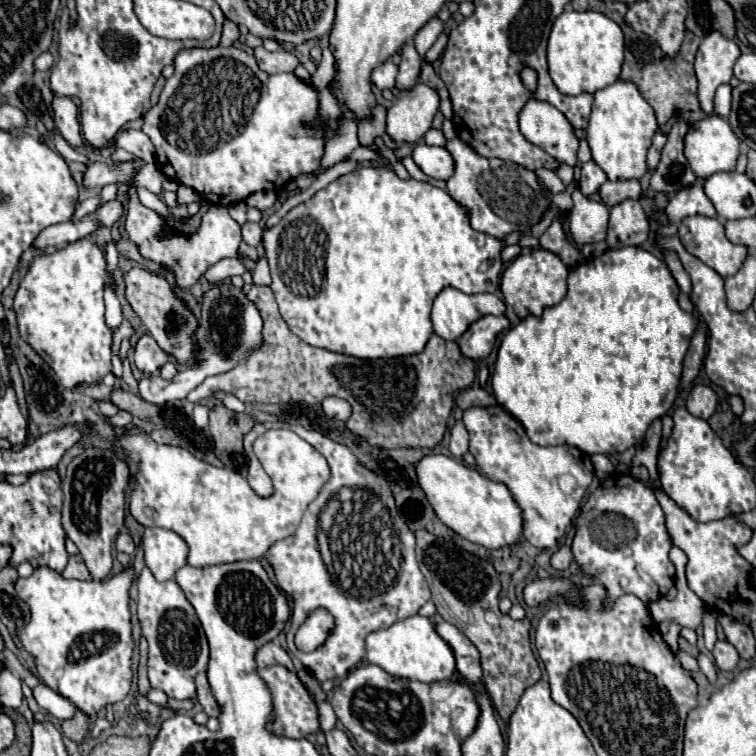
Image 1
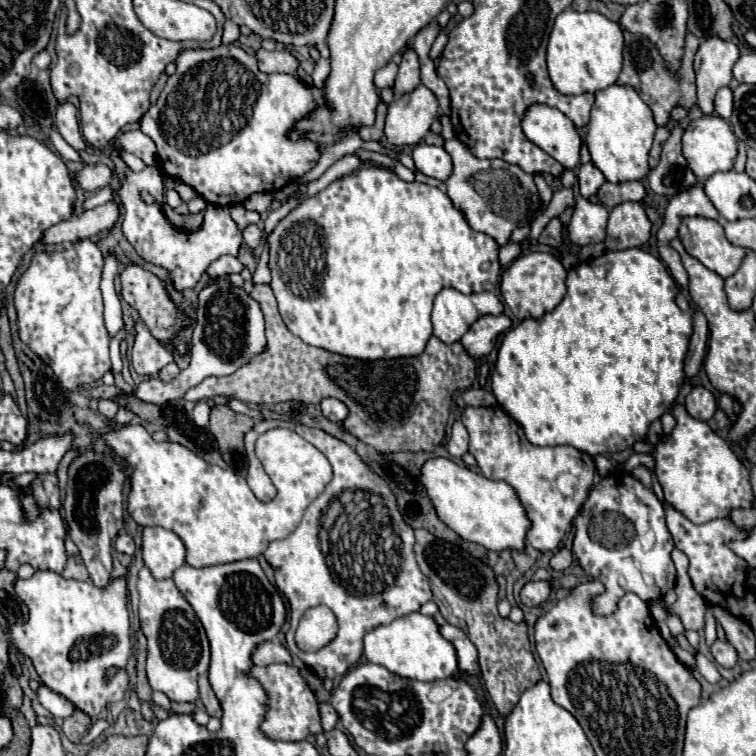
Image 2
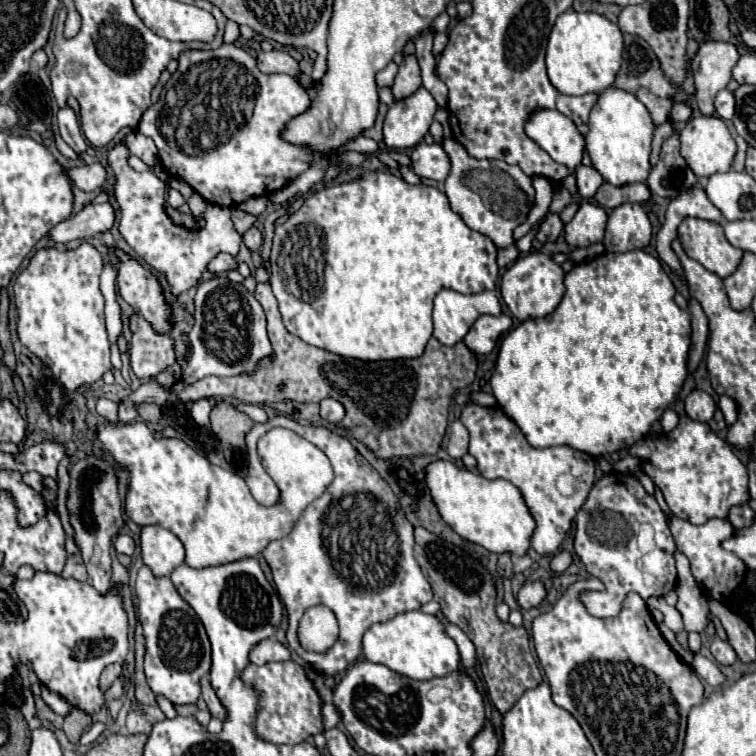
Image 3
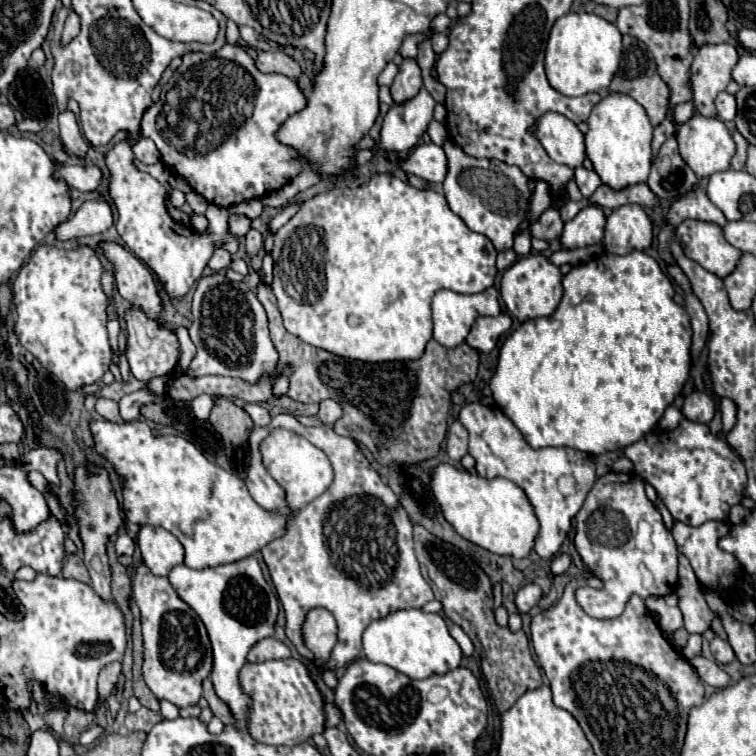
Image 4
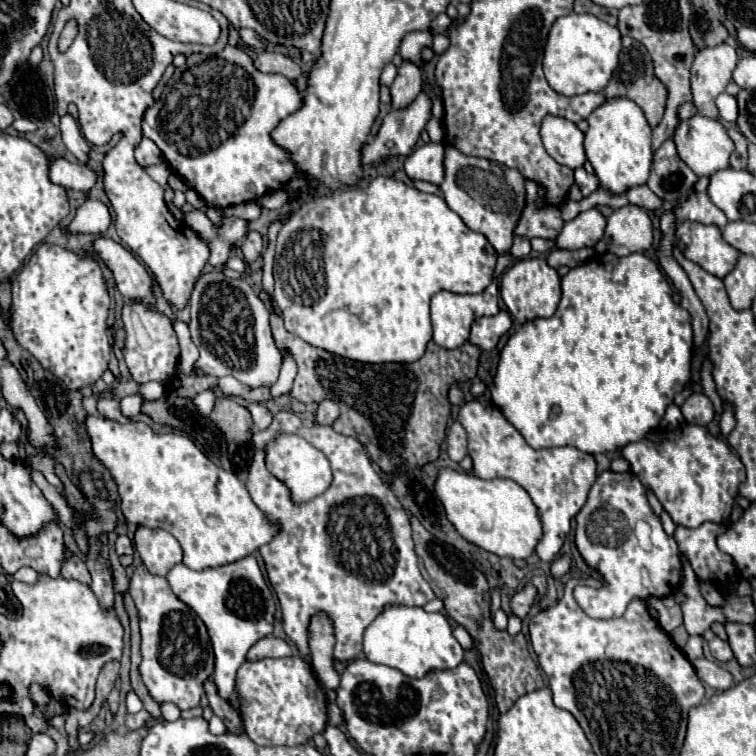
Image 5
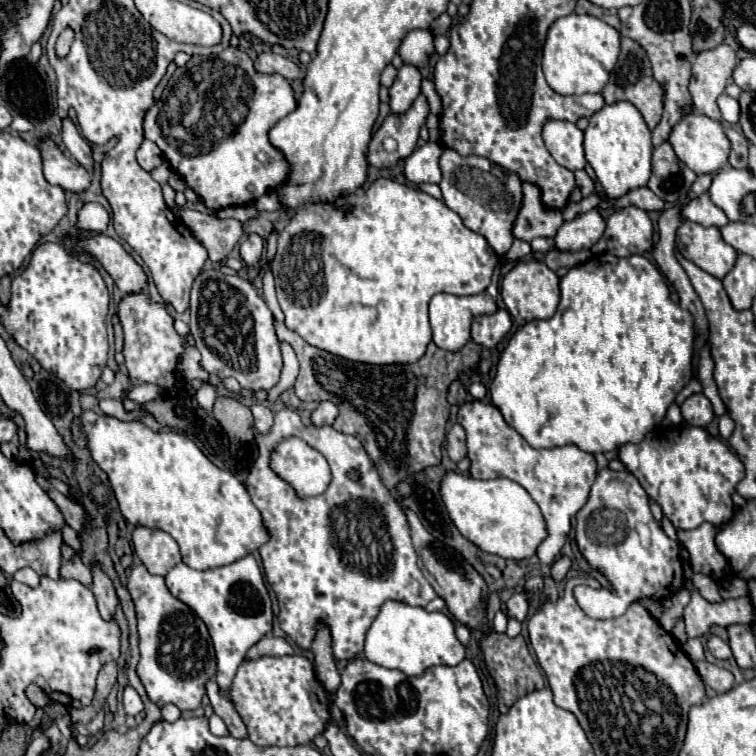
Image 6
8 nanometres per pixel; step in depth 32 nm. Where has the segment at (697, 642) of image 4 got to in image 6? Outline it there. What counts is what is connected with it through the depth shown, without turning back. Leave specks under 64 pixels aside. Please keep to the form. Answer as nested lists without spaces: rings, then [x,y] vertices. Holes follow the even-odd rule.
[[[688,638],[688,642],[684,644],[684,652],[688,654],[688,658],[690,658],[692,662],[704,660],[704,648],[702,648],[700,638]]]

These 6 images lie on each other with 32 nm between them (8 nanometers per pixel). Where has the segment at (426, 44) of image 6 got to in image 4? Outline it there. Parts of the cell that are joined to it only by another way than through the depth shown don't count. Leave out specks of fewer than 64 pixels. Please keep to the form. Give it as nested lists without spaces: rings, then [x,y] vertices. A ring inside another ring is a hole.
[[[412,34],[412,36],[408,36],[408,38],[404,40],[404,44],[402,44],[400,54],[402,54],[404,58],[416,58],[418,42],[422,42],[424,38],[426,38],[426,34]]]

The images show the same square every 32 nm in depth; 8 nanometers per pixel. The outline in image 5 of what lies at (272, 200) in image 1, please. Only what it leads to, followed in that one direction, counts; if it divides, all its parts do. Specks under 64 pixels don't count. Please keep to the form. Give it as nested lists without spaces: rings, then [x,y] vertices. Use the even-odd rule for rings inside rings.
[[[256,200],[224,208],[226,216],[238,216],[238,218],[244,218],[244,220],[256,220],[260,216],[260,212],[262,212],[262,208],[260,208],[260,204]]]

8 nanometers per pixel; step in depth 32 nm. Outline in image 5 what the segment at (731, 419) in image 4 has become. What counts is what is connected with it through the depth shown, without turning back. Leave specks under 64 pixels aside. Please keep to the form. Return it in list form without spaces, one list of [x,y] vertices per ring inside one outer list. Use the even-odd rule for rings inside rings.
[[[724,402],[724,412],[722,412],[722,420],[720,420],[720,428],[722,428],[722,434],[728,436],[732,432],[736,424],[736,418],[734,418],[734,412],[732,412],[732,404]]]

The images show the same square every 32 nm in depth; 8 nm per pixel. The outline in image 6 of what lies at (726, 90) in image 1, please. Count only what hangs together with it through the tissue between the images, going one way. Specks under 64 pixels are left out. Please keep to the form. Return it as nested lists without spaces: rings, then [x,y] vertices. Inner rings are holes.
[[[722,94],[722,96],[718,96],[718,108],[722,112],[722,120],[726,120],[730,124],[736,124],[738,122],[738,118],[740,118],[738,100],[730,98],[728,94]]]

